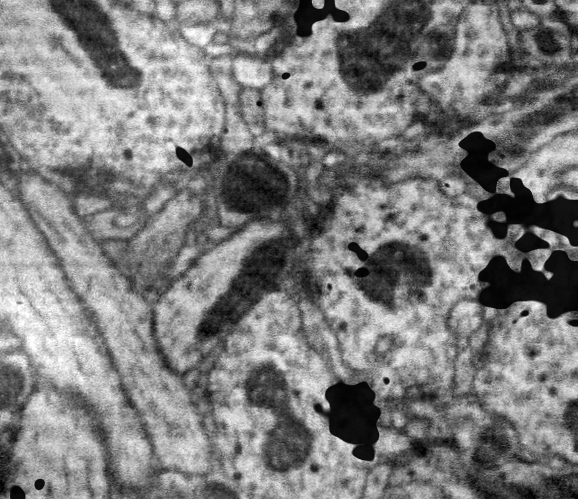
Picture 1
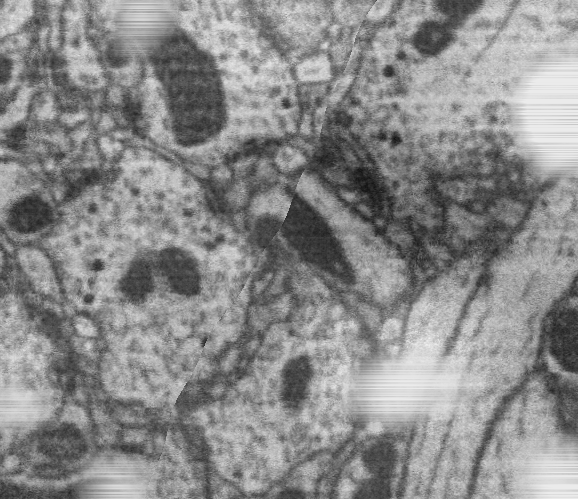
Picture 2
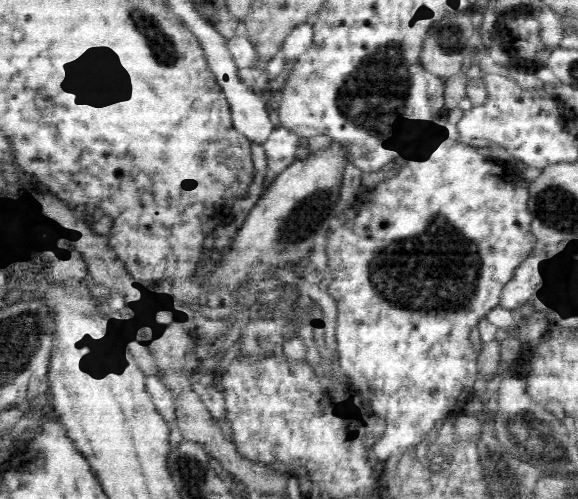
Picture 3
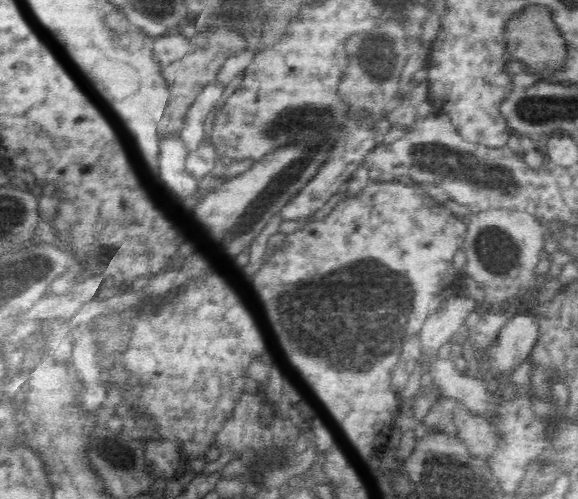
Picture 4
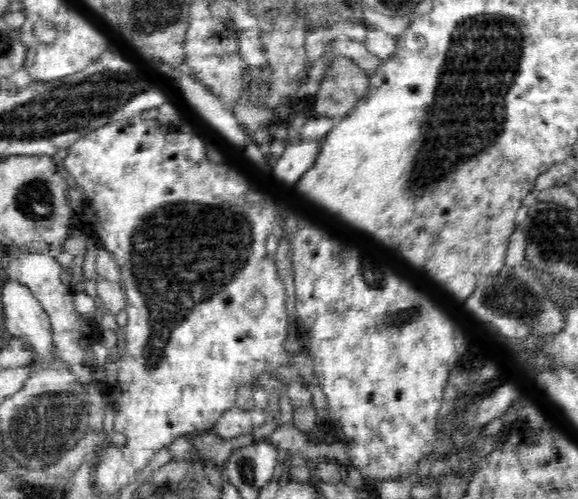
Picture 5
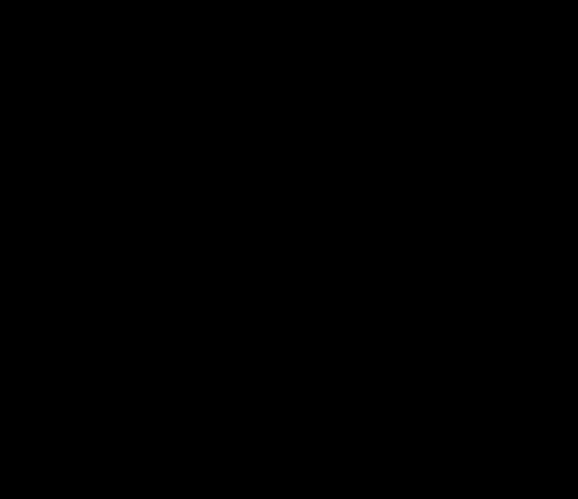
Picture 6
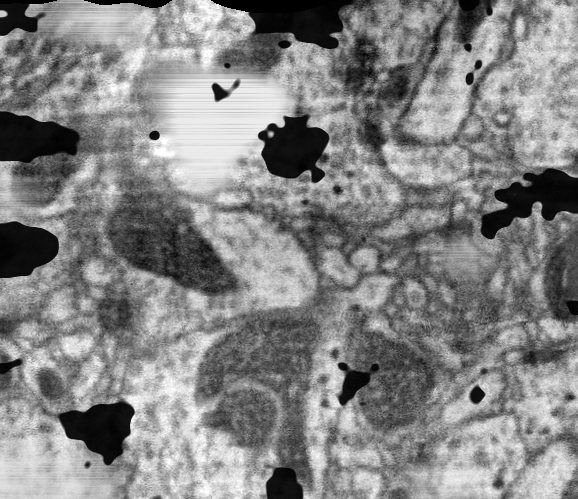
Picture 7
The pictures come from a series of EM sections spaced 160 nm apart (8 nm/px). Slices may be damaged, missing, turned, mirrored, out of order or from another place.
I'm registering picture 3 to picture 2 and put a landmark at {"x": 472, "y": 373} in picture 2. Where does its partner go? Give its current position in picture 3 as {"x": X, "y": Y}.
{"x": 111, "y": 388}

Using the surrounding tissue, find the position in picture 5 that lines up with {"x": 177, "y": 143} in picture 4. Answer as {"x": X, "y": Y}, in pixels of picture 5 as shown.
{"x": 325, "y": 101}

